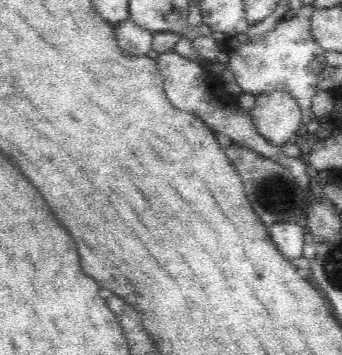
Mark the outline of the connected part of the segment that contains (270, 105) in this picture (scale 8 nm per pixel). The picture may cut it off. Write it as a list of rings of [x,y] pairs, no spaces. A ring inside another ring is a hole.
[[[283,89],[258,93],[250,116],[258,133],[278,146],[296,139],[305,122],[298,102]]]

